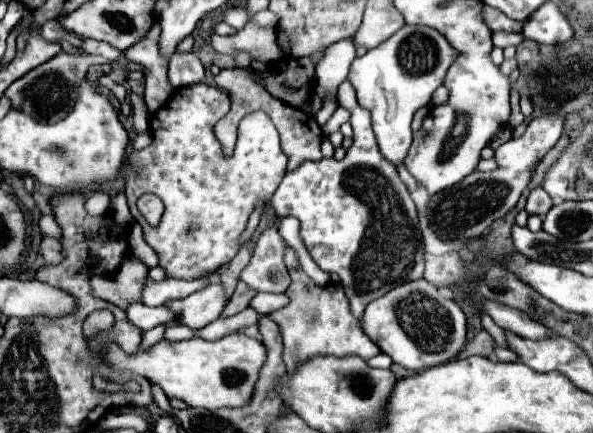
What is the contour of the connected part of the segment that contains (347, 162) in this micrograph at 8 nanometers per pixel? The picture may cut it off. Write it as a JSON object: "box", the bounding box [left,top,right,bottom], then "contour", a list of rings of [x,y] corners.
{"box":[272,79,424,317],"contour":[[[350,79],[342,81],[342,85],[338,87],[338,101],[350,111],[350,123],[354,129],[354,143],[346,151],[346,157],[342,161],[336,161],[334,157],[320,161],[304,161],[296,171],[284,175],[280,187],[272,195],[272,205],[276,209],[276,215],[292,215],[300,221],[300,237],[308,253],[320,269],[324,269],[326,273],[336,273],[340,277],[354,317],[362,317],[362,311],[370,301],[378,299],[380,295],[386,295],[388,291],[406,281],[422,277],[424,243],[418,229],[414,201],[410,199],[406,185],[398,177],[396,165],[382,157],[374,139],[374,131],[370,127],[370,113],[356,103],[356,91]]]}

